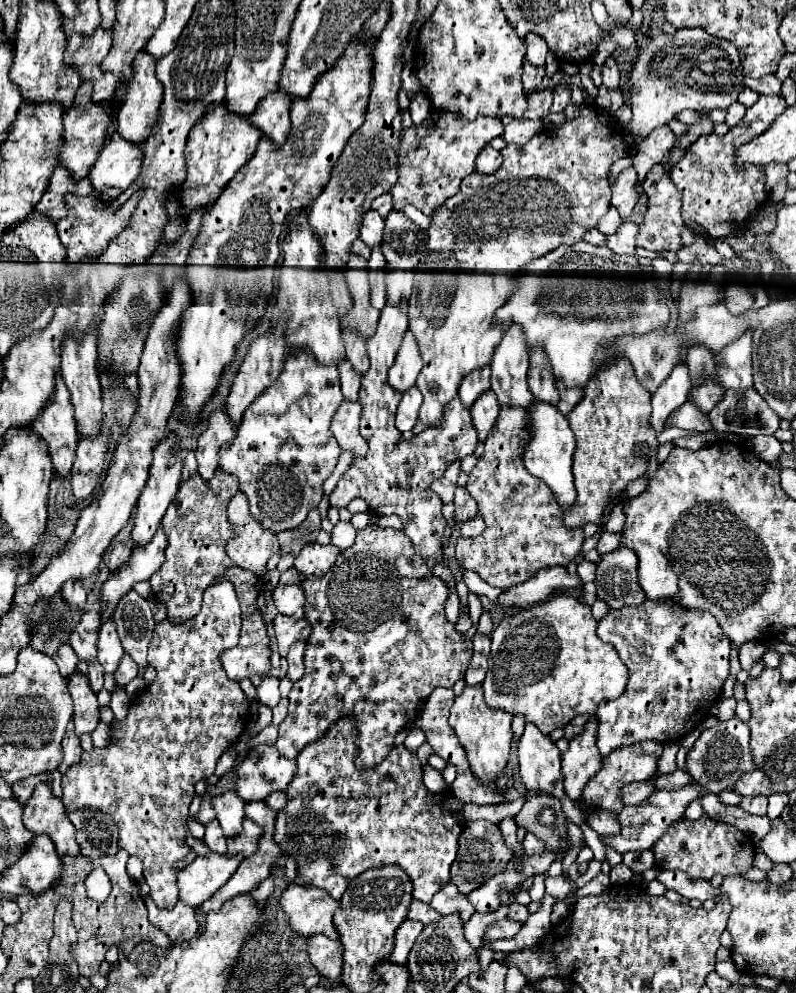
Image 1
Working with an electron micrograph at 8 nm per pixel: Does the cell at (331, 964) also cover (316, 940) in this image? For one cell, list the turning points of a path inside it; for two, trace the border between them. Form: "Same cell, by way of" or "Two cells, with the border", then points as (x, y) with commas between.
Same cell, by way of (316, 956)

